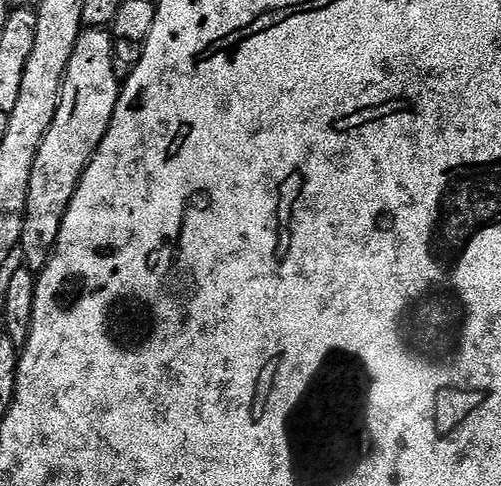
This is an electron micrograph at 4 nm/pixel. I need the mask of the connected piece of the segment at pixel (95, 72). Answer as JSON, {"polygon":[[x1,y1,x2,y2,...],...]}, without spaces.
{"polygon":[[87,28,80,32,77,44,73,46,73,58,69,58,69,66,65,70,57,115,53,118,53,126,49,126,49,134,45,134,45,142,41,142,41,150,37,150,37,158,33,162,33,174,29,177,25,230,21,230,19,248,21,253,23,252,22,263,36,274,42,272,51,261,51,255,55,253,55,243,61,234,61,222,65,222,65,214,69,210,69,202,73,202,73,194,97,146,101,146,101,138,105,138,109,130,109,122,119,101,121,87,121,76,115,73,115,48,117,49,117,44,110,31,102,28]]}

